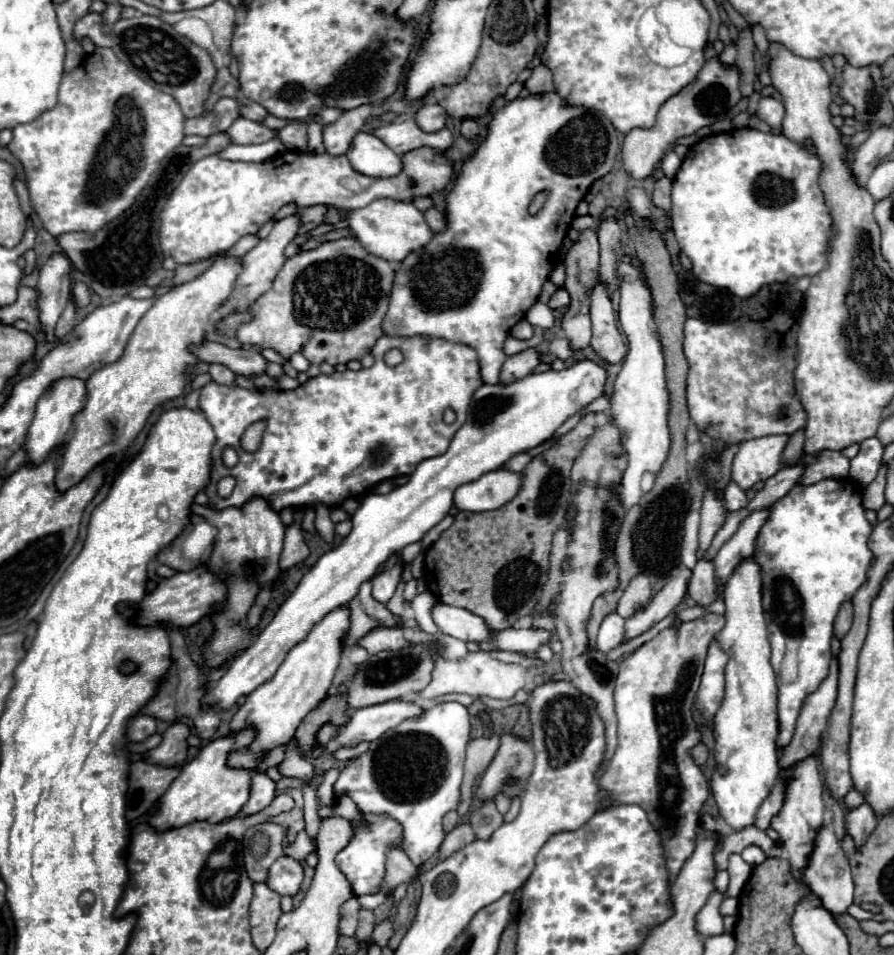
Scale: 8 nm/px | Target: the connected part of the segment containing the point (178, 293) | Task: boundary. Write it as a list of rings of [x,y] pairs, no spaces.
[[[215,257],[215,263],[203,275],[199,275],[197,279],[193,279],[189,283],[177,285],[169,293],[161,295],[155,301],[155,305],[143,315],[139,325],[135,327],[123,355],[117,361],[113,361],[113,363],[101,367],[99,371],[95,371],[85,381],[85,389],[87,389],[85,407],[79,413],[75,413],[71,437],[69,437],[65,449],[63,449],[63,455],[61,455],[59,463],[57,463],[55,487],[57,487],[59,493],[65,493],[67,489],[79,485],[95,467],[103,465],[107,459],[111,459],[117,453],[125,451],[129,447],[129,443],[145,427],[147,417],[151,415],[151,411],[157,405],[161,405],[169,399],[175,399],[183,393],[185,385],[191,381],[193,367],[197,363],[197,357],[189,351],[189,347],[203,341],[207,323],[211,321],[215,309],[229,297],[237,275],[239,275],[239,257]]]

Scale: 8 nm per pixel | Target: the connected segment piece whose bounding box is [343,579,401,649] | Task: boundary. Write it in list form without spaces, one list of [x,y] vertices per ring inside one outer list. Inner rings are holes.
[[[371,579],[359,587],[359,593],[347,603],[347,609],[351,611],[351,625],[345,633],[343,649],[357,645],[357,641],[373,631],[373,627],[395,627],[401,623],[399,617],[371,597]]]

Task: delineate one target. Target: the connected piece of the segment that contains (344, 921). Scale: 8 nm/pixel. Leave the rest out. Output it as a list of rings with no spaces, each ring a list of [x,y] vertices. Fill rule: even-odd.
[[[351,897],[351,899],[347,899],[347,901],[341,905],[341,911],[339,911],[339,915],[341,915],[339,933],[341,933],[341,935],[353,935],[353,933],[355,933],[357,913],[359,913],[357,897]]]

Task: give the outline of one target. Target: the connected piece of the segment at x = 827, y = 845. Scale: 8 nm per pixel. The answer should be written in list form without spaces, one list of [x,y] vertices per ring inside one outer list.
[[[823,823],[817,829],[817,837],[815,837],[815,845],[811,855],[807,857],[805,867],[801,869],[801,881],[803,885],[807,885],[823,903],[823,907],[831,913],[845,913],[847,907],[853,903],[853,879],[851,879],[851,869],[849,869],[849,861],[835,837],[835,833]]]

